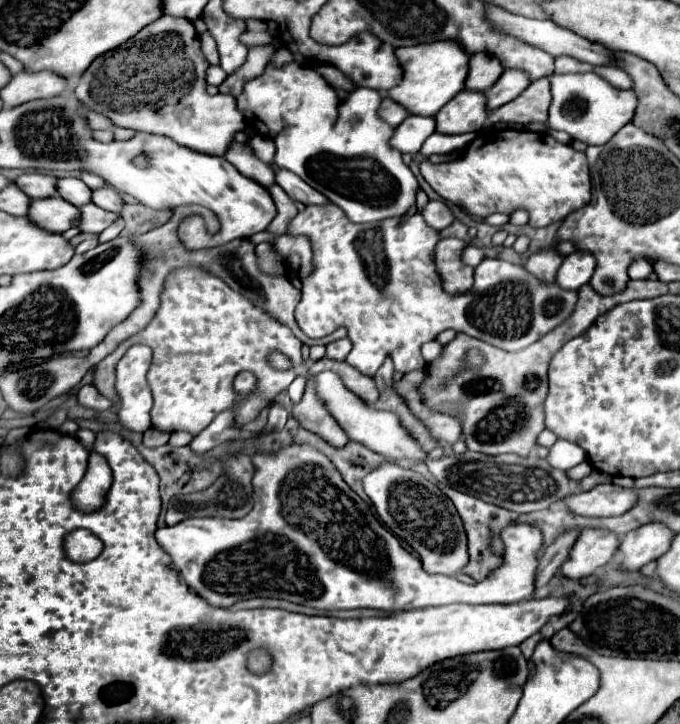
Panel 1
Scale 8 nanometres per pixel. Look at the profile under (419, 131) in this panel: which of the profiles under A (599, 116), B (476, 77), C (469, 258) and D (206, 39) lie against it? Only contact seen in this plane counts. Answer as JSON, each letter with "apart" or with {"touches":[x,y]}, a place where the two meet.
{"A":"apart","B":"apart","C":"apart","D":"apart"}

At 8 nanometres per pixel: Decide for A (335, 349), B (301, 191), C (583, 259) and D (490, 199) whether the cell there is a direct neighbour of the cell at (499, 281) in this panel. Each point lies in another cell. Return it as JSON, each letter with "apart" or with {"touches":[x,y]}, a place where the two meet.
{"A":{"touches":[351,347]},"B":{"touches":[318,204]},"C":{"touches":[564,288]},"D":"apart"}

